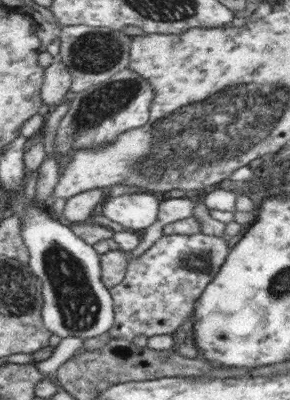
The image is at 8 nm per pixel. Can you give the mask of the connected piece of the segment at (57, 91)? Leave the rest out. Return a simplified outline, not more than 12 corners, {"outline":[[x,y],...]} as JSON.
{"outline":[[66,65],[44,68],[41,98],[57,107],[72,84]]}

